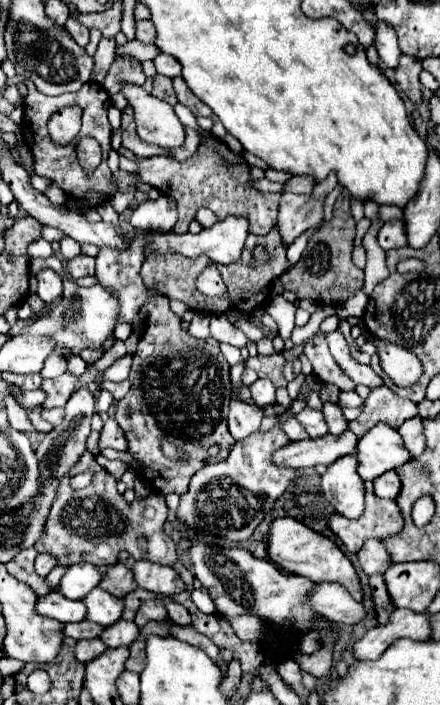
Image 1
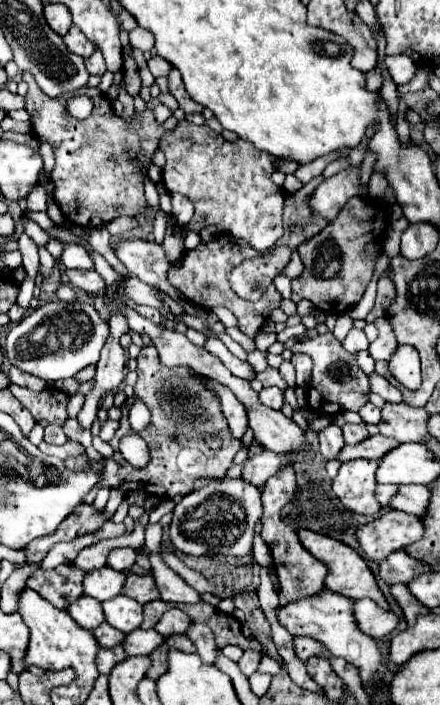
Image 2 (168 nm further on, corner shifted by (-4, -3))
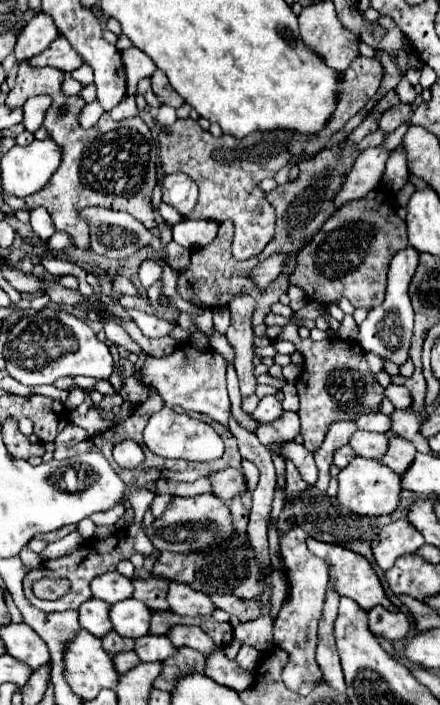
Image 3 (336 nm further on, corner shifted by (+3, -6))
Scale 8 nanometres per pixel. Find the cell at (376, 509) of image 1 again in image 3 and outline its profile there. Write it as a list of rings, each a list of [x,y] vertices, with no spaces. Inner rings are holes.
[[[395,520],[381,528],[377,538],[371,542],[371,550],[379,568],[389,570],[395,558],[413,554],[423,544],[423,536],[415,530],[415,526],[411,526],[409,520]]]

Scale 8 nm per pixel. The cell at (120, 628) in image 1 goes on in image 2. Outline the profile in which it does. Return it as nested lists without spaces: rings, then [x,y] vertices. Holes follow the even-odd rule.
[[[138,629],[134,633],[126,635],[124,641],[124,649],[128,655],[150,655],[150,651],[154,651],[154,647],[162,645],[162,635],[158,635],[158,631],[154,629]]]

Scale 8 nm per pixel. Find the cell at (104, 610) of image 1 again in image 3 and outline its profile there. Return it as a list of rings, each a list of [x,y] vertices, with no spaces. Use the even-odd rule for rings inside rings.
[[[133,598],[117,602],[109,610],[109,620],[113,624],[113,630],[127,638],[145,636],[149,618],[151,618],[151,610],[143,606],[143,602]]]

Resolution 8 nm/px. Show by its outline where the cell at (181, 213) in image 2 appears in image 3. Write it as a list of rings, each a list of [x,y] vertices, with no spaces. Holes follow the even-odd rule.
[[[169,174],[163,178],[163,202],[173,206],[183,218],[191,214],[197,202],[197,186],[187,174]]]

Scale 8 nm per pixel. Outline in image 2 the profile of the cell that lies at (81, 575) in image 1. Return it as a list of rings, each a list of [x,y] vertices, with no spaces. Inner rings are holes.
[[[112,567],[94,569],[84,577],[84,593],[98,601],[108,601],[122,593],[124,581],[126,581],[126,573],[114,571]]]

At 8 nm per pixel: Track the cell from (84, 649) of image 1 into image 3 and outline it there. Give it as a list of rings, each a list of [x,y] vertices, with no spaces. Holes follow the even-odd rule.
[[[129,650],[129,652],[115,654],[115,656],[113,656],[113,662],[115,662],[115,670],[117,670],[117,674],[125,674],[127,670],[131,670],[133,666],[139,664],[139,658],[137,658],[137,654],[135,654],[133,650]]]

